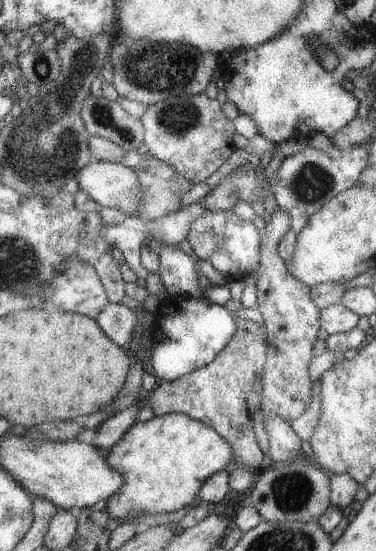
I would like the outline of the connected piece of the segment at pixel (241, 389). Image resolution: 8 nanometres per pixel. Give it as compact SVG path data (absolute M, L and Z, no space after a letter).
M235 314L233 316L234 332L229 343L207 365L193 369L193 371L189 371L189 373L173 379L173 381L157 382L146 405L150 405L149 409L153 409L155 416L171 412L180 413L214 429L217 435L229 443L231 466L241 466L257 473L263 454L255 442L252 417L257 413L261 399L261 372L264 356L267 352L264 341L265 331L261 324L244 320Z

